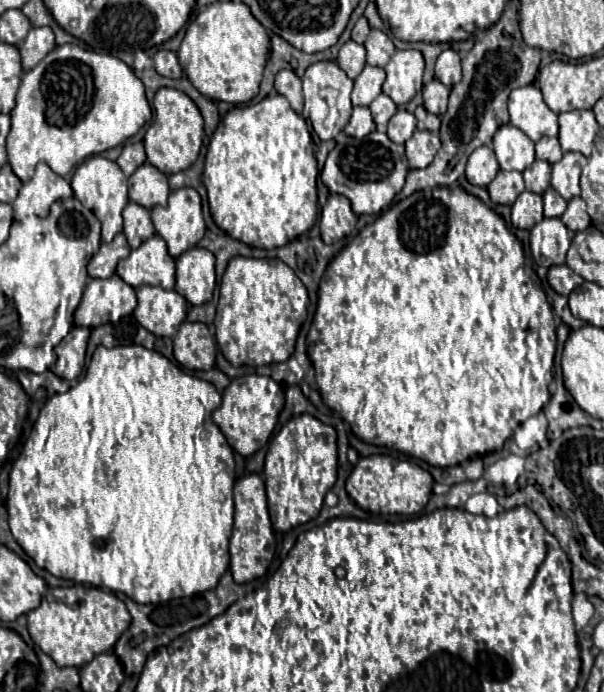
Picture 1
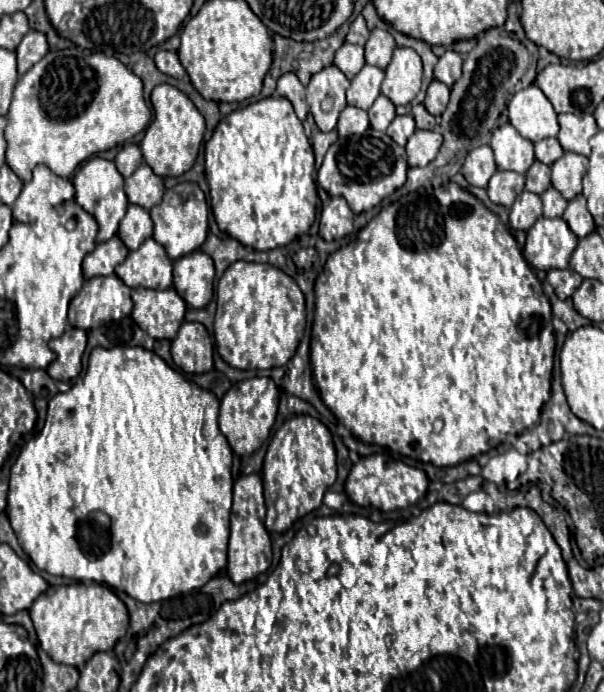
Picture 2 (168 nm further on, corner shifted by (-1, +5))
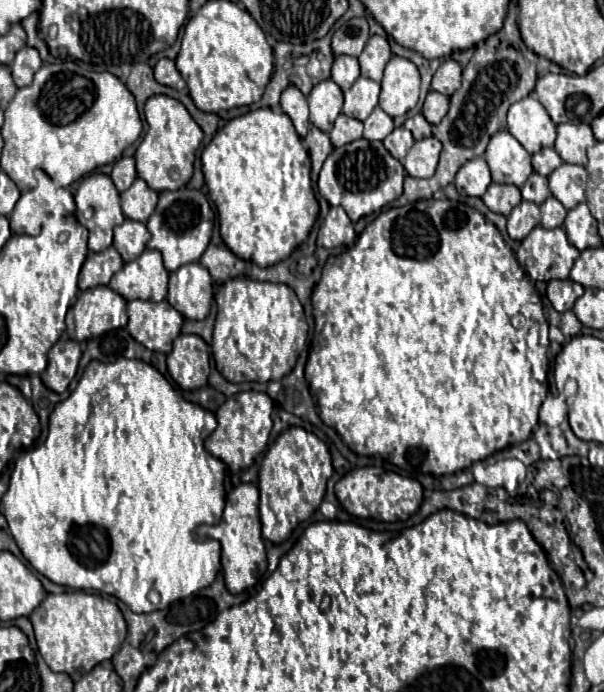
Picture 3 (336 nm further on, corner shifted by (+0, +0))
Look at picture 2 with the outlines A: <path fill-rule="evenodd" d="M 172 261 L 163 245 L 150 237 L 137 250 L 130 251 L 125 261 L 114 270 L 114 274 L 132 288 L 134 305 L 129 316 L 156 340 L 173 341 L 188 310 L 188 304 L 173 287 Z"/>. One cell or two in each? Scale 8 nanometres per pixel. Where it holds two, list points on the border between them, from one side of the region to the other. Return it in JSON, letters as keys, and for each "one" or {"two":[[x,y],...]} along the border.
{"A":{"two":[[172,286],[166,288],[137,286],[132,289]]}}

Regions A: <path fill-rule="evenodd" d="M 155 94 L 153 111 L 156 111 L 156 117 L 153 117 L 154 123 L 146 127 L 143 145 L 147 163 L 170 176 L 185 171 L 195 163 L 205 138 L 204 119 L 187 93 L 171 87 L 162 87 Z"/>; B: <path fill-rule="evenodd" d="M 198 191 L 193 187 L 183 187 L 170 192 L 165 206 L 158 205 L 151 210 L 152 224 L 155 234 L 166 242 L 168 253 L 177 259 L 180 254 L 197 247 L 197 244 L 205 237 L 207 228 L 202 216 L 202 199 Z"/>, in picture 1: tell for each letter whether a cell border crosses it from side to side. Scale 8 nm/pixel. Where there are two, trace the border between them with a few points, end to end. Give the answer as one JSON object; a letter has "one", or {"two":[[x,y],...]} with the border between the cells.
{"A":"one","B":"one"}

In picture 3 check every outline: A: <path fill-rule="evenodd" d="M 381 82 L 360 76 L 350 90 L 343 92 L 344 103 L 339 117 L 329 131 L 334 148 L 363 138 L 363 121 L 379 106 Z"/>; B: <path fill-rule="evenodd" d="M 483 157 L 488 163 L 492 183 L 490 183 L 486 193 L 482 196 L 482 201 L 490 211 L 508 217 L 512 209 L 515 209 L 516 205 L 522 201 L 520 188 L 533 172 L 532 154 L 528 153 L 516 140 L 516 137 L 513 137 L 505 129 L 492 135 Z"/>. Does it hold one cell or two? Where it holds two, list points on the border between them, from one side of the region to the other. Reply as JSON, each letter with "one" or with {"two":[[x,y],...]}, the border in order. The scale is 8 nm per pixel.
{"A":{"two":[[340,112],[351,116],[362,121]]},"B":{"two":[[492,182],[511,183],[519,188]]}}

